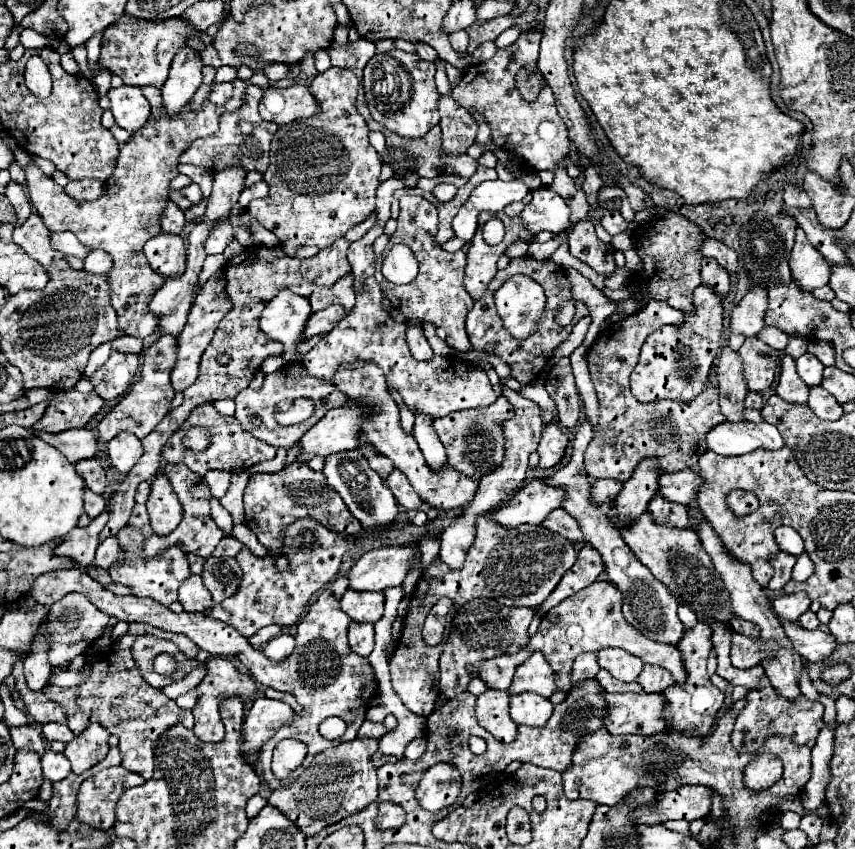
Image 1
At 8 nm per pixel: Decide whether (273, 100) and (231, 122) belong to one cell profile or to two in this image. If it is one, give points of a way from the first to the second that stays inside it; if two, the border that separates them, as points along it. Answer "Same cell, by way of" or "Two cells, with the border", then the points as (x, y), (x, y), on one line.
Two cells, with the border (264, 89), (263, 97), (260, 99), (259, 102), (259, 114), (266, 121), (277, 123), (280, 126)

